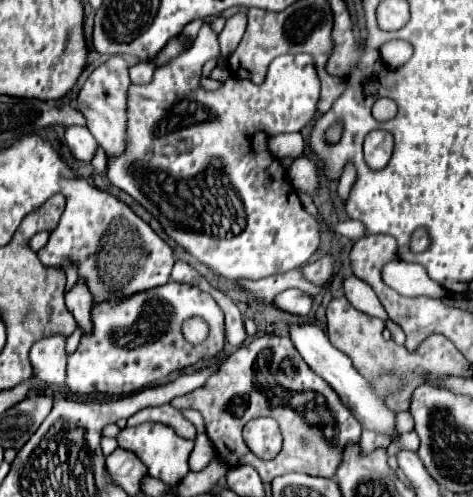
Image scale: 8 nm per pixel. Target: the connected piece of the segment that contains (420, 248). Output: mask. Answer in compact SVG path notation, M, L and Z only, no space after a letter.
M419 228L416 230L411 238L410 248L414 253L420 253L425 251L430 245L430 239L427 230L422 230L424 228Z

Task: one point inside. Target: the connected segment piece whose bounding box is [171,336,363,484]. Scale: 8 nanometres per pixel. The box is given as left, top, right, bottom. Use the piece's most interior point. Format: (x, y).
(268, 377)

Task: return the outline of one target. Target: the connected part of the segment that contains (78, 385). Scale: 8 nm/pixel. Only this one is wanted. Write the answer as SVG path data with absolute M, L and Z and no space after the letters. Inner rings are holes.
M169 282L149 292L139 292L121 304L97 304L93 308L93 336L83 336L75 354L67 360L67 386L77 396L127 396L155 386L175 370L217 358L225 346L225 316L217 302L191 284ZM189 318L203 318L209 334L201 344L189 344L181 326Z

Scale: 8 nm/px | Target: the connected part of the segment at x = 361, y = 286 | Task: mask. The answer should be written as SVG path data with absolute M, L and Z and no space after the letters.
M349 276L343 280L343 290L345 290L345 296L347 300L361 312L367 312L367 314L373 314L381 320L387 320L387 312L385 308L381 306L381 302L377 300L375 292L361 280L357 280L355 276Z

